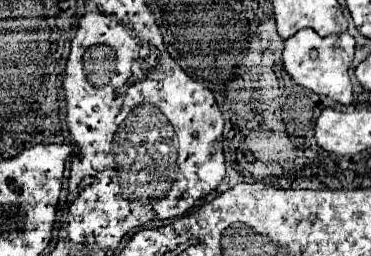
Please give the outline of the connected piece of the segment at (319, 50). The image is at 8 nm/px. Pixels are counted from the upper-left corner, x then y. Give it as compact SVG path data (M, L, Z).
M300 30L292 38L284 42L282 52L282 64L284 70L292 76L292 80L298 86L304 86L312 90L314 94L328 96L338 104L348 106L352 102L352 84L348 76L348 68L354 58L354 38L344 34L330 34L330 36L318 36L314 30Z

